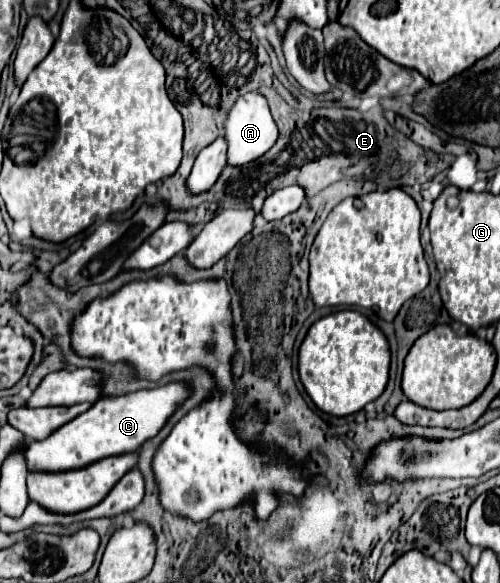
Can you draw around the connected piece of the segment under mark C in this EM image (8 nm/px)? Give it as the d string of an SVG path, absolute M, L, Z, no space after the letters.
M169 382L157 388L145 388L115 398L101 398L87 412L79 414L75 420L67 422L45 440L31 442L27 448L27 466L29 470L65 472L83 468L107 456L135 452L145 440L159 434L165 422L189 396L191 386L187 382Z

